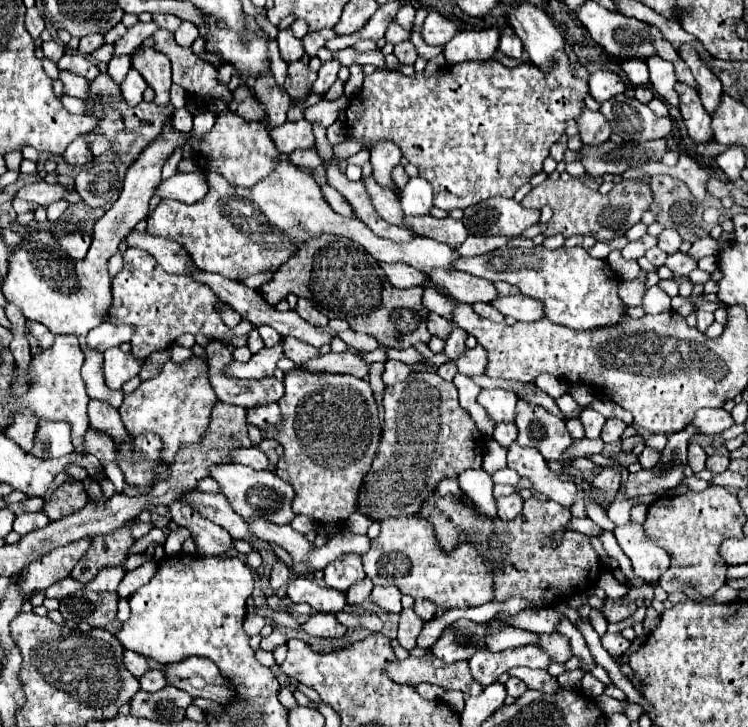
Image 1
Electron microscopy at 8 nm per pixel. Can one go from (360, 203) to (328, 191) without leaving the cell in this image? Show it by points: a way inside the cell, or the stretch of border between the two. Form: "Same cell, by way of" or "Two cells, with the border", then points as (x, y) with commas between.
Two cells, with the border (327, 183), (337, 189), (347, 199), (354, 216)

